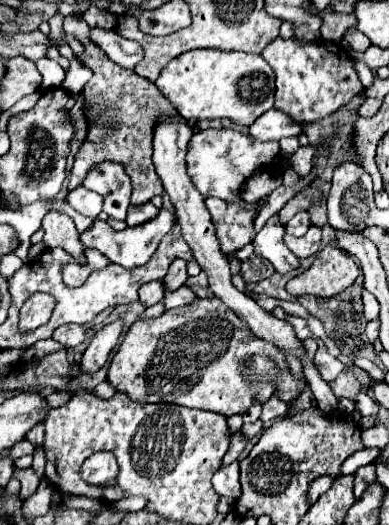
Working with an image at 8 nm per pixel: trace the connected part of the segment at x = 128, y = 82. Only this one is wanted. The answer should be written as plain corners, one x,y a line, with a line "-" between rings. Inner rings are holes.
65,17
65,31
69,35
79,35
79,41
83,37
85,45
85,57
79,57
85,65
89,65
95,75
91,81
85,85
85,115
89,119
89,137
79,149
73,169
71,169
71,181
69,187
77,187
81,183
81,177
85,171
89,171
91,165
101,163
103,159
119,161
125,165
127,175
131,177
133,183
133,197
131,205
141,205
151,201
153,195
163,193
163,185
153,169
151,161
151,141
153,141
153,121
157,119
157,113
171,113
171,103
163,97
161,91
157,91
157,85
153,85
149,79
139,77
131,69
123,69
117,63
113,63
101,47
97,47
93,41
89,41
89,31
91,27
83,19
75,17

